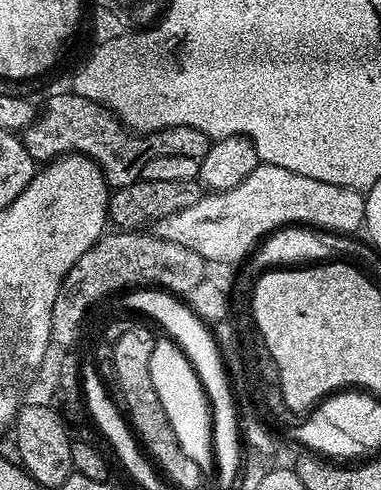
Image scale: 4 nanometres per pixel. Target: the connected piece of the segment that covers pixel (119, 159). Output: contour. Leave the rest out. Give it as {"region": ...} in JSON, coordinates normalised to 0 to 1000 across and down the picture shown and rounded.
{"region":[[[171,182],[163,194],[139,194],[94,229],[94,243],[60,267],[71,312],[92,329],[136,329],[165,316],[226,316],[260,337],[276,371],[304,386],[344,378],[370,363],[375,337],[407,320],[512,320],[528,327],[549,308],[551,286],[522,263],[491,255],[430,259],[425,267],[352,271],[297,229],[262,218],[228,198],[194,194]]]}

